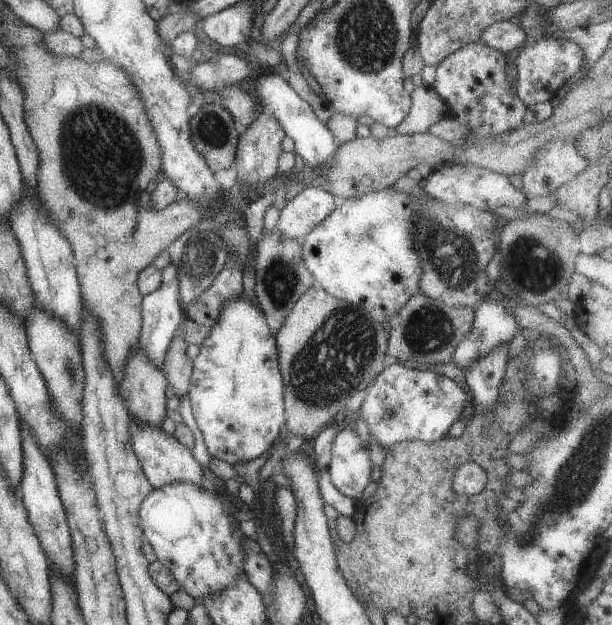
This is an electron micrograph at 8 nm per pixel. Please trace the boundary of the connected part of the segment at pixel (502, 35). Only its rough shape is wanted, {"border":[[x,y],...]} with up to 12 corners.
{"border":[[506,20],[489,25],[480,42],[506,54],[525,45],[528,31]]}

